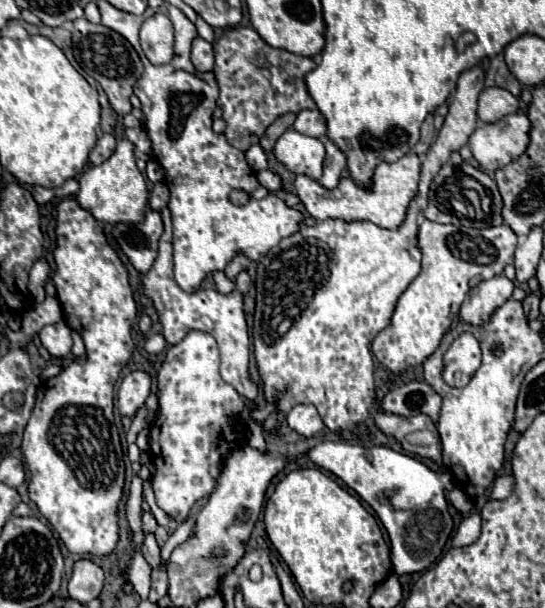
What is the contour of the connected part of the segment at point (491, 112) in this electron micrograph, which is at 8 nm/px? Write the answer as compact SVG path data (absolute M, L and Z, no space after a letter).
M489 87L483 89L479 95L479 107L477 107L477 117L483 123L497 123L509 113L517 113L519 109L519 99L513 97L509 91L499 89L499 87Z

